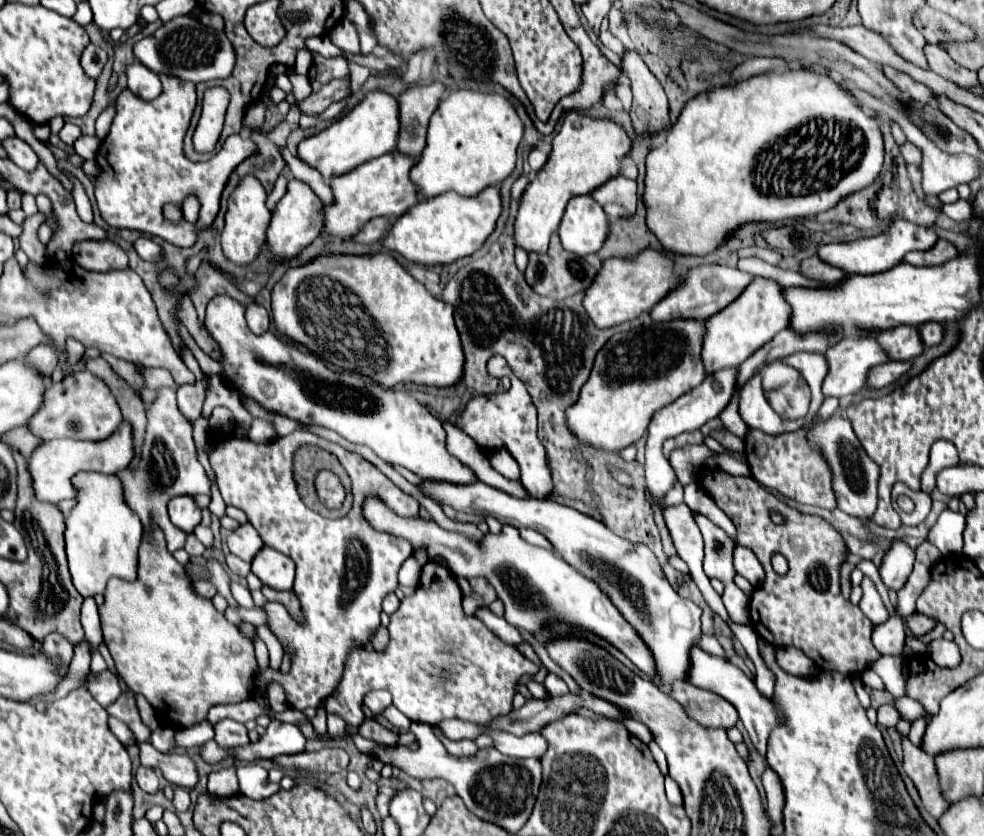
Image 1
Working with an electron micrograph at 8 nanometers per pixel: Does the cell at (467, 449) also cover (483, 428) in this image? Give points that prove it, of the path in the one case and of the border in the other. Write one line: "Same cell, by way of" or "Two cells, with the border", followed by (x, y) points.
Two cells, with the border (455, 425), (459, 427), (459, 430), (470, 435), (487, 452), (490, 465), (500, 475), (509, 480), (519, 480), (524, 489), (529, 493), (529, 497)

